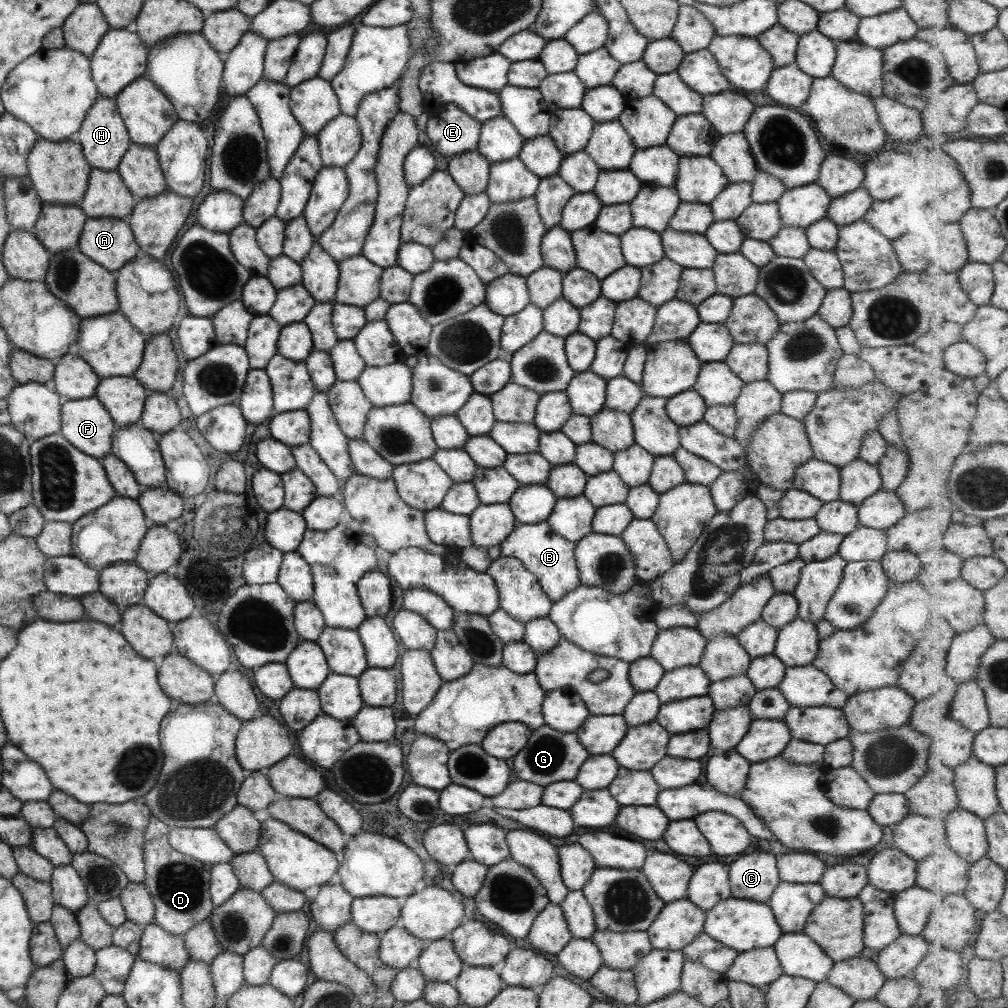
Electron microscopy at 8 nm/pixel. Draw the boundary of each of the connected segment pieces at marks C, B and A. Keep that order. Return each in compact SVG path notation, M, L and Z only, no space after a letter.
M753 852L731 862L727 866L731 897L767 904L780 881L773 856Z
M546 521L528 525L517 523L503 542L498 544L498 548L500 557L515 558L522 563L551 602L563 598L565 593L580 585L574 560L575 543L555 534Z
M86 217L76 250L105 270L117 270L141 253L126 219L103 217Z

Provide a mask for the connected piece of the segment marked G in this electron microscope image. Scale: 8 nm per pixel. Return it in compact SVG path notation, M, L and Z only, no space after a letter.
M543 724L531 731L525 746L515 754L511 768L515 778L525 782L535 782L539 786L547 786L559 780L573 780L583 761L589 757L590 754L581 746L574 732L560 733Z

